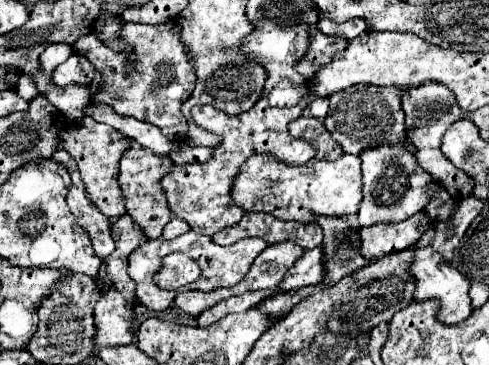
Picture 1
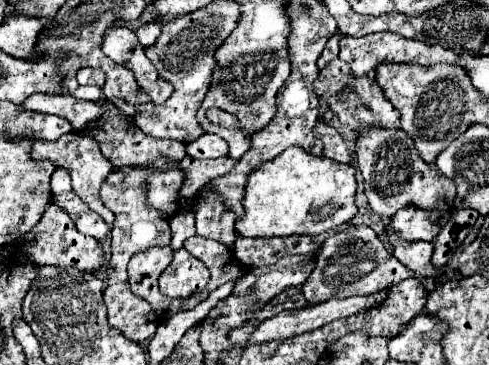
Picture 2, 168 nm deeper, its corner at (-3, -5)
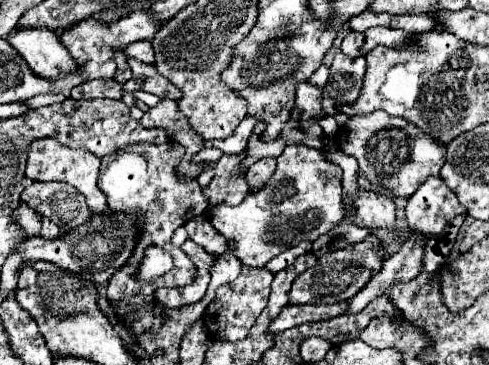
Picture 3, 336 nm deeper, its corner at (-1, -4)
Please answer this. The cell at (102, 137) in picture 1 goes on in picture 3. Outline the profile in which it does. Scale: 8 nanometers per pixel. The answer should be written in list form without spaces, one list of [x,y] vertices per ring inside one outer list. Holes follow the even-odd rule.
[[[40,138],[40,140],[30,142],[26,154],[28,154],[28,158],[26,158],[26,176],[30,180],[36,180],[36,182],[48,182],[48,180],[66,182],[66,184],[74,186],[80,194],[84,194],[86,204],[90,206],[92,212],[96,212],[96,214],[108,212],[106,198],[104,198],[104,194],[96,186],[96,182],[98,182],[98,170],[100,170],[98,156],[90,154],[88,150],[68,148],[68,146],[60,144],[54,138]]]

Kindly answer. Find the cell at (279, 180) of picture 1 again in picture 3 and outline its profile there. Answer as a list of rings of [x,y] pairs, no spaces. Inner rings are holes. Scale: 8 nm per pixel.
[[[288,146],[278,156],[278,166],[276,166],[274,176],[270,178],[270,182],[262,190],[248,194],[240,206],[218,206],[212,214],[212,224],[220,234],[226,236],[226,240],[234,242],[234,246],[236,246],[234,254],[242,264],[260,268],[270,258],[278,256],[286,248],[296,246],[302,240],[314,242],[318,236],[332,230],[344,218],[340,180],[342,180],[342,170],[336,164],[328,162],[322,156],[322,152],[312,150],[308,146]]]

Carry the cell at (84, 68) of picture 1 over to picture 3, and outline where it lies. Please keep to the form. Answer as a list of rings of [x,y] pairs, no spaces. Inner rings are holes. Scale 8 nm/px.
[[[98,78],[84,82],[80,86],[74,86],[70,90],[70,98],[82,100],[82,98],[112,98],[120,100],[122,98],[122,84],[118,84],[112,78]]]

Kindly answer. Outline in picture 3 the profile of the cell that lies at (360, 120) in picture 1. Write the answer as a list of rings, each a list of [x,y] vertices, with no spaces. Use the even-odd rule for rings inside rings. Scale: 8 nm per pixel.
[[[342,52],[334,56],[334,62],[330,66],[330,78],[326,82],[326,90],[330,92],[330,98],[334,104],[350,104],[358,98],[362,90],[362,80],[364,80],[364,70],[366,70],[366,60],[360,58],[350,58]]]

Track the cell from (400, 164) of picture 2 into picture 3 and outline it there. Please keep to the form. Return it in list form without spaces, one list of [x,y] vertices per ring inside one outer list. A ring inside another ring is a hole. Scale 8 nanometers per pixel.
[[[380,110],[348,118],[334,136],[334,142],[344,154],[354,156],[360,164],[360,172],[374,186],[382,186],[382,194],[390,194],[390,198],[410,198],[428,176],[440,176],[440,168],[446,160],[446,146],[442,142],[424,136],[410,122]]]

